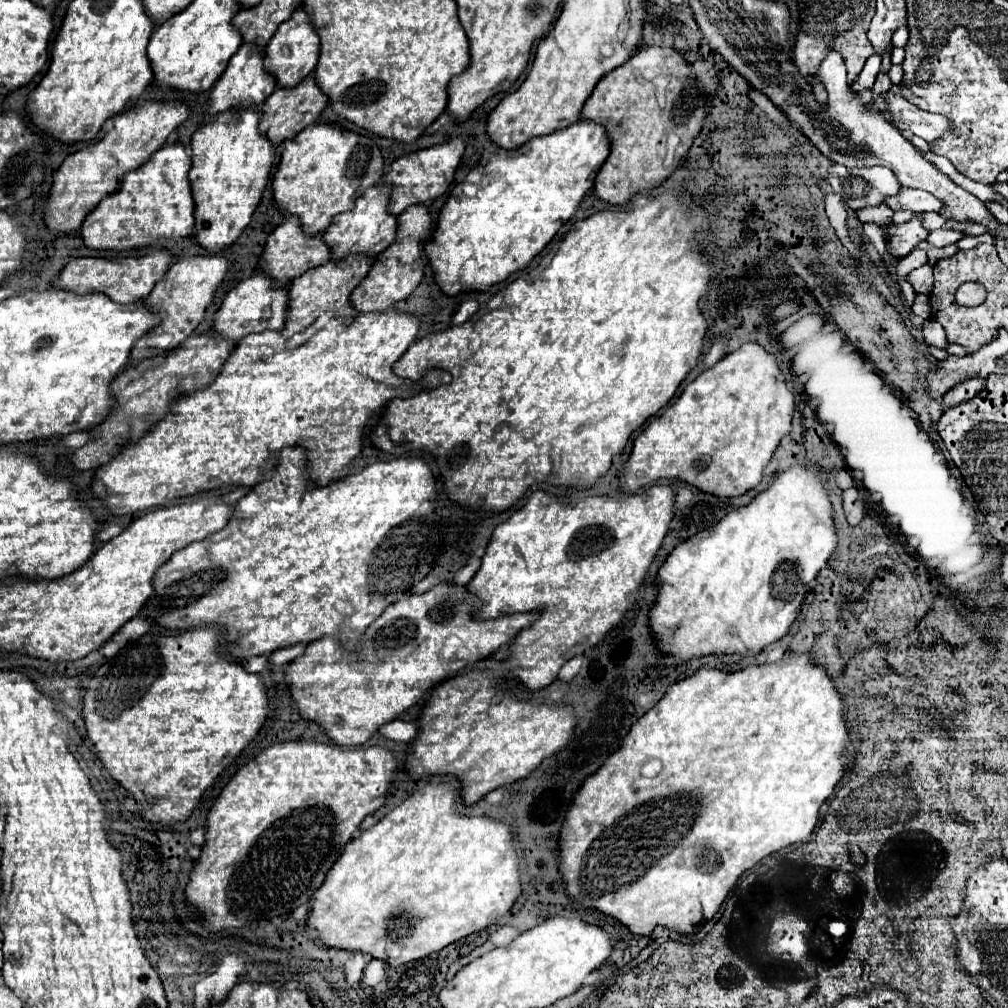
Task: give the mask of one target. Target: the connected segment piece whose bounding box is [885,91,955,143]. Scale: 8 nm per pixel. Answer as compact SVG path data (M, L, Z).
M889 91L885 99L889 101L889 121L901 131L911 131L927 143L933 143L945 133L955 131L953 123L945 115L923 111L911 105L907 99L903 99L897 91Z

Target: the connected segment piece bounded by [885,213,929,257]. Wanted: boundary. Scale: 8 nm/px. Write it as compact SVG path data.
M913 213L909 223L891 225L885 233L889 239L889 249L895 257L905 257L911 249L915 249L929 235L929 231L923 227L921 213Z

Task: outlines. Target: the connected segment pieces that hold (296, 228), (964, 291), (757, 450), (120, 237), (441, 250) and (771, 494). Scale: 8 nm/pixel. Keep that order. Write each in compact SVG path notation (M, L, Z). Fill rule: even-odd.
M297 215L285 217L285 221L269 235L265 253L263 253L263 263L261 269L267 273L273 273L275 281L291 281L293 277L305 273L311 267L317 267L321 263L327 263L331 259L331 247L325 243L323 233L317 235L307 235L301 227L301 219Z
M967 282L959 287L955 293L955 300L959 305L979 305L986 299L986 289L977 282Z
M749 341L737 351L725 355L711 369L703 371L691 381L677 397L675 405L661 411L645 431L635 439L633 451L625 467L619 471L621 491L635 493L645 485L653 485L657 479L683 479L689 485L721 495L737 497L749 489L755 489L763 477L763 469L771 461L779 441L791 431L791 419L795 411L795 397L785 385L785 377L777 365L775 355L765 351L759 343Z
M181 143L165 145L149 157L139 169L127 173L115 193L105 197L83 221L81 237L89 249L137 249L159 239L181 239L193 231L195 201L191 193L189 173L191 155Z
M579 119L567 129L533 137L517 149L499 149L485 165L473 169L463 183L451 191L441 209L433 239L425 245L439 287L449 295L469 289L487 291L491 285L505 281L511 273L525 269L531 259L545 249L561 225L573 217L581 199L591 191L597 171L607 161L609 151L607 129L593 119Z
M791 465L787 471L777 473L769 489L761 491L749 505L733 509L715 527L693 535L669 553L657 573L661 591L649 615L653 637L659 647L669 653L667 665L709 653L717 653L725 663L733 663L759 653L789 633L817 573L827 567L829 557L837 549L837 529L829 493L827 475L819 465Z

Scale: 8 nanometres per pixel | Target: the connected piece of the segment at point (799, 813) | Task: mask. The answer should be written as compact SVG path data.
M785 653L775 663L747 665L739 671L725 669L697 669L691 677L677 681L667 689L661 701L655 703L637 723L633 723L629 735L623 739L621 747L601 765L597 773L585 779L579 787L573 805L567 811L565 827L561 829L561 857L559 869L567 883L567 895L581 903L583 907L593 907L605 915L615 917L631 929L635 935L651 935L657 925L663 925L681 935L691 935L695 925L711 919L727 893L733 889L743 871L757 865L763 857L785 849L793 843L809 841L817 821L821 805L831 797L837 783L845 775L845 753L853 751L853 741L849 735L847 709L843 695L835 689L823 665L813 663L811 653Z

